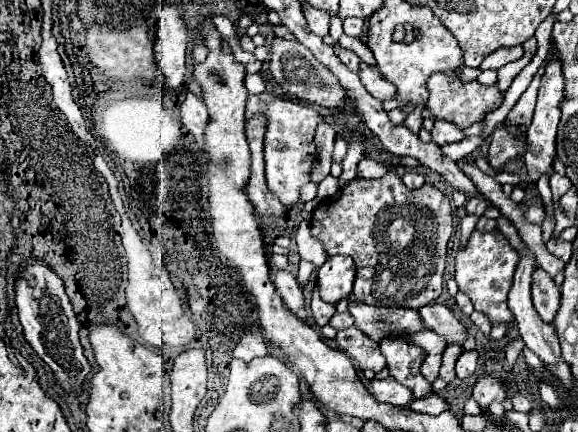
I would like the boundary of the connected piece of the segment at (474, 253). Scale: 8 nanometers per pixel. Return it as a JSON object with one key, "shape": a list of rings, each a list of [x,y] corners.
{"shape":[[[473,231],[465,249],[461,249],[455,257],[455,281],[459,289],[473,301],[477,311],[483,311],[493,325],[513,323],[513,315],[507,307],[507,293],[511,289],[511,279],[515,275],[515,267],[519,263],[519,253],[507,243],[507,237],[499,231],[481,233]]]}

